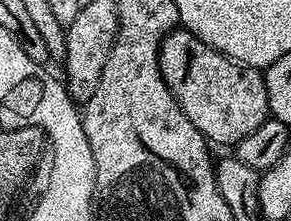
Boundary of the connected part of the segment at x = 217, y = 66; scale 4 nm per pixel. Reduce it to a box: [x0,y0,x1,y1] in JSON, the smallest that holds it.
[159,29,269,145]

